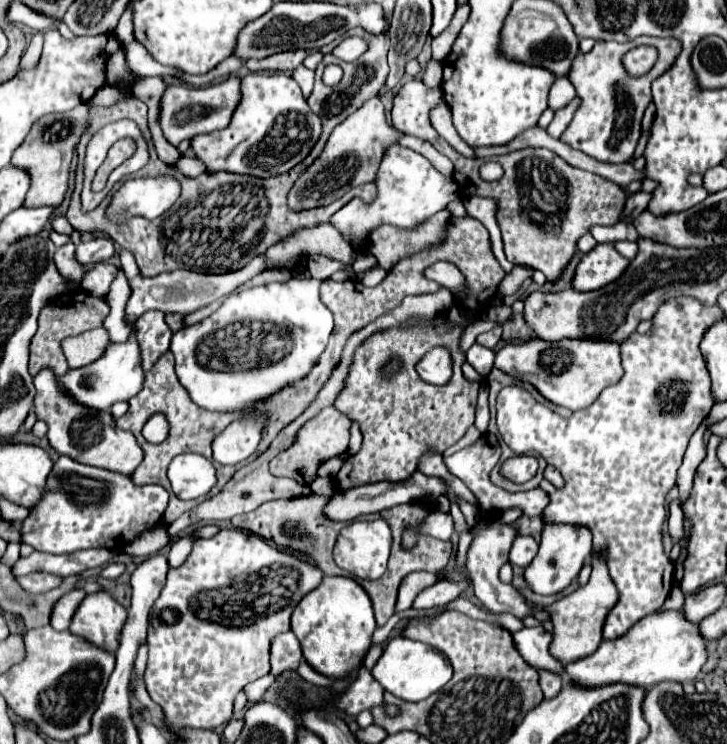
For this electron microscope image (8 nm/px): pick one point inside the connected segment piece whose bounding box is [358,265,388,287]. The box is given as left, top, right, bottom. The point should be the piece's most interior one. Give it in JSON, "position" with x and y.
{"position":[369,278]}

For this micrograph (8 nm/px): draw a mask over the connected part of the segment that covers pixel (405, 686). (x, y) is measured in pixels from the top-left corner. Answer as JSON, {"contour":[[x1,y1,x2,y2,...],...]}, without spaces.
{"contour":[[394,637,386,643,382,657,372,669,372,675,392,695,406,701,422,701,450,681,452,667,446,655,442,655,434,647,420,641,406,639,406,637]]}

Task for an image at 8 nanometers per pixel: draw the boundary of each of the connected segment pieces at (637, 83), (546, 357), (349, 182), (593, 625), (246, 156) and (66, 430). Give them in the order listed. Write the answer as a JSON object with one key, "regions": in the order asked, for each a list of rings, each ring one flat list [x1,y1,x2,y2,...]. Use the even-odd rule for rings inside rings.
{"regions":[[[652,37,652,45,658,49,658,59,652,71,648,71,648,75,642,77,630,77,620,59,620,49,634,49,634,41,630,43,596,41,592,51,576,55,568,79,576,89,576,97,580,97,580,107,576,109,568,129,562,133,560,137,562,143,604,163,626,163,632,159,642,131,640,123,644,109,652,101,650,85,674,63,674,59,680,53,680,41,676,39],[618,131,622,133,620,141]],[[530,339,518,345,504,345,494,359,494,367,522,381,532,383,536,391,554,405,566,407,570,411,586,409,592,405,600,391,612,383,618,383,624,375,620,363,620,343,592,341,592,339,562,339,562,341,542,341]],[[380,93,374,99,366,101,358,111,354,111,332,131,320,157,298,177,298,181,290,189,288,195,290,211,304,211,304,209,330,205,332,201,348,193,352,187,376,181,384,147,398,143,398,139,402,137,400,131,396,131,386,123,382,101,378,98]],[[596,557,592,563,590,581,584,587,576,589,572,595,562,597,560,601,556,601,548,607,548,613,550,613,552,625,554,625,550,653,556,655,564,665,594,653,602,641,602,625,604,625,608,611,614,607,614,601,618,601,616,585,610,581,608,569,602,563,602,559]],[[250,73,242,77,242,99,238,107,234,109,232,121,226,129,208,133,208,135,196,135,190,141,190,147,196,155,206,165,206,172,216,173,218,171,227,171,228,173,240,173,240,175,252,175,252,177,274,177,290,171,294,165,298,165,314,147,322,133,322,125,318,115,314,115,302,97,302,91,298,83,286,75,286,73]],[[42,369,34,377,34,387,36,387,34,413,38,419,48,423,46,437,50,441,50,447,58,455,68,455,70,459,78,463,102,467,102,469,116,471,122,475,130,475,130,471,134,471,142,463,144,451,136,443,136,437,130,435,130,431,118,429,110,411,94,411,68,399,58,387,58,379,54,377,50,369]]]}

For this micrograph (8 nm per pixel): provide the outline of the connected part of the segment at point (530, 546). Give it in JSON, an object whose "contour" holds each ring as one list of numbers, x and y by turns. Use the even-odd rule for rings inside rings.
{"contour":[[518,535,510,549,510,563,518,567,526,567,534,559,536,553,538,553,538,543,532,537]]}

